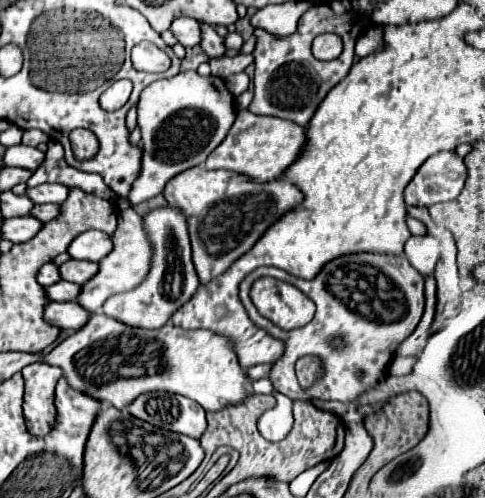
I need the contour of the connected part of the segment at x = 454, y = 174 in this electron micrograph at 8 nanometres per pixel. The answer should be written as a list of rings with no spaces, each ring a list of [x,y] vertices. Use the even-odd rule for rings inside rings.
[[[456,150],[430,156],[414,174],[404,190],[406,204],[432,206],[454,200],[466,180],[466,166]]]

